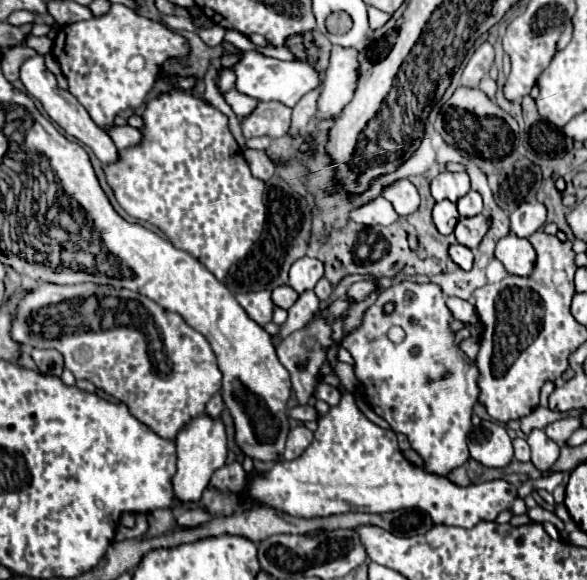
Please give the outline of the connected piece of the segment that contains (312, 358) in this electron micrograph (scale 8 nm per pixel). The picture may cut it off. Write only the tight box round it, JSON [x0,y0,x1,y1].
[278,295,352,405]

